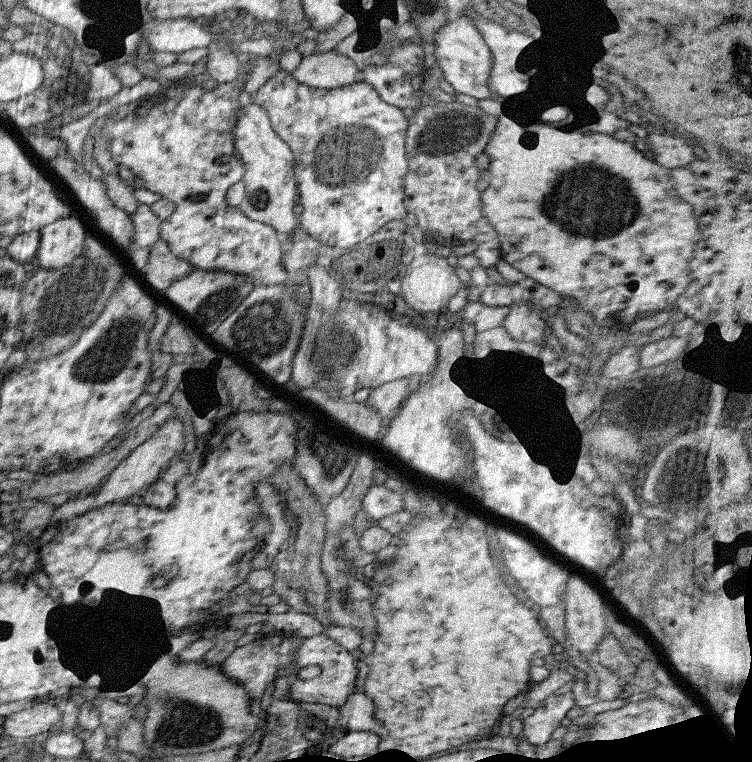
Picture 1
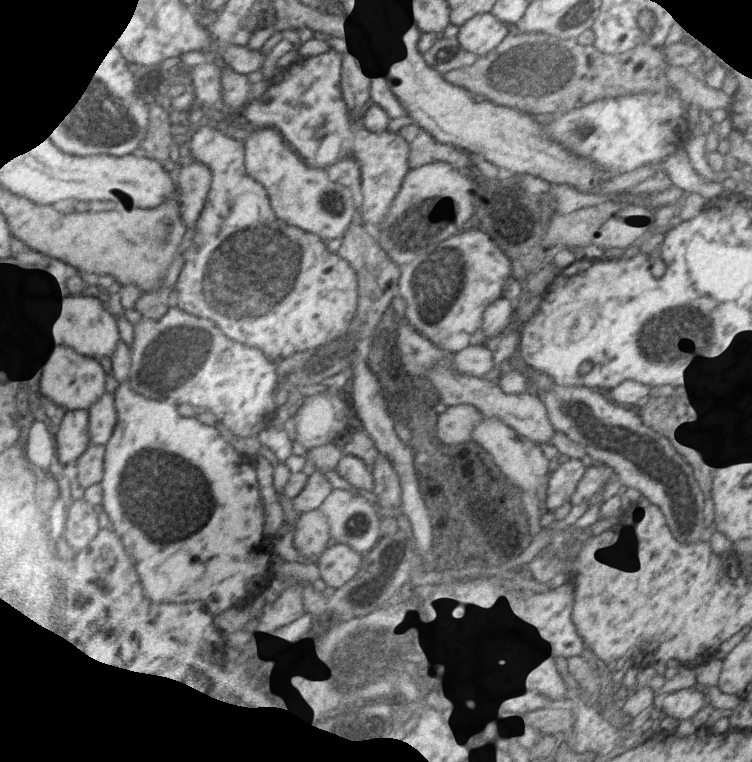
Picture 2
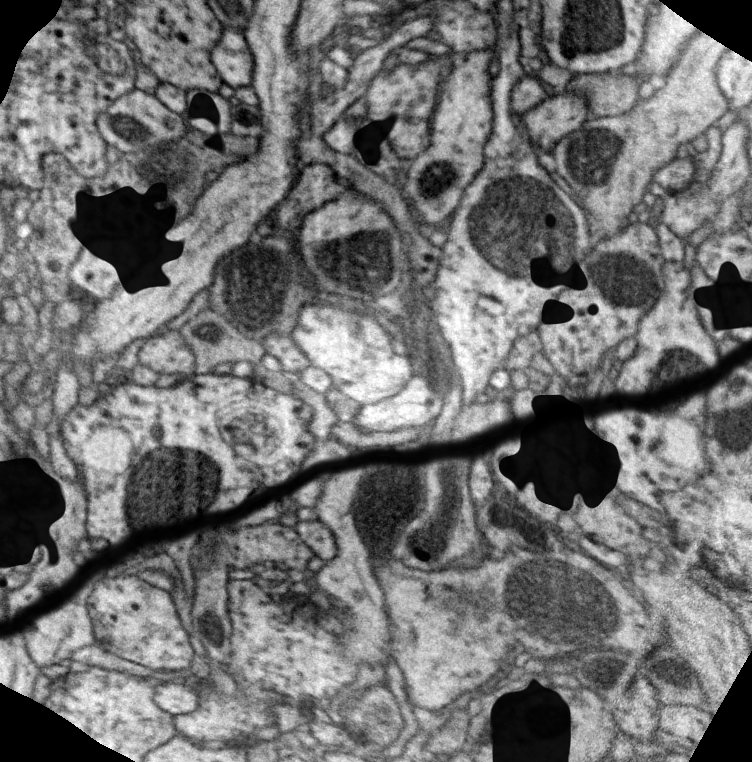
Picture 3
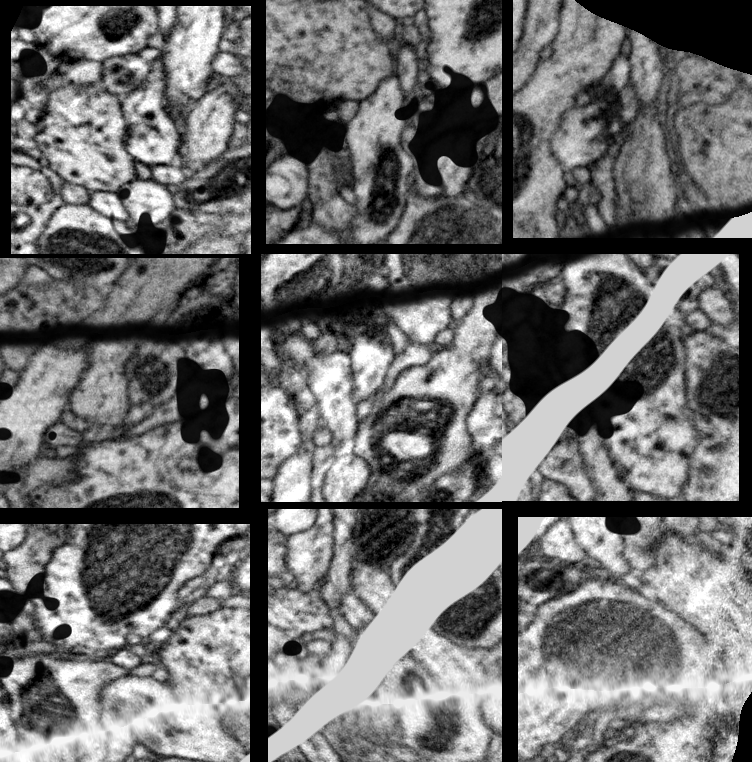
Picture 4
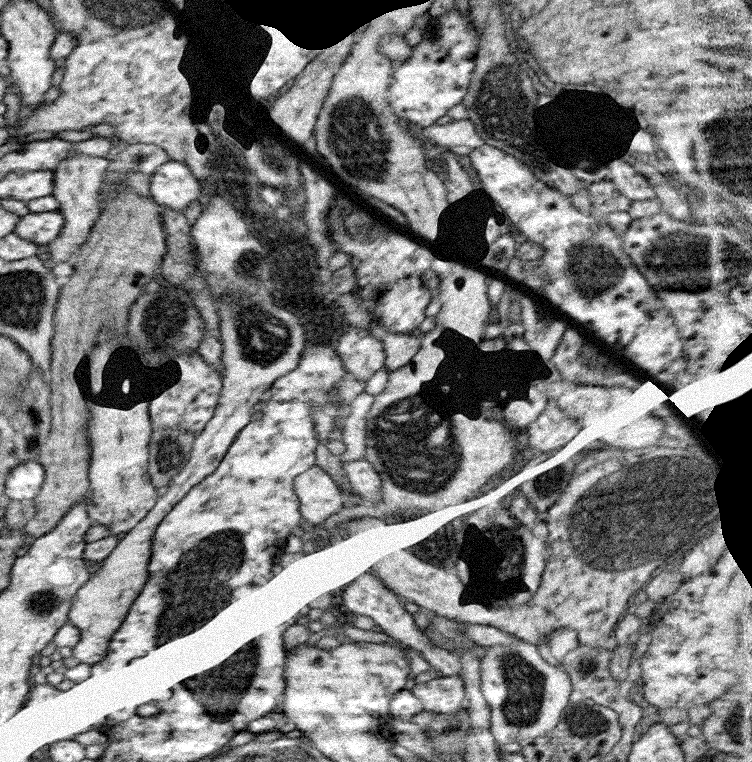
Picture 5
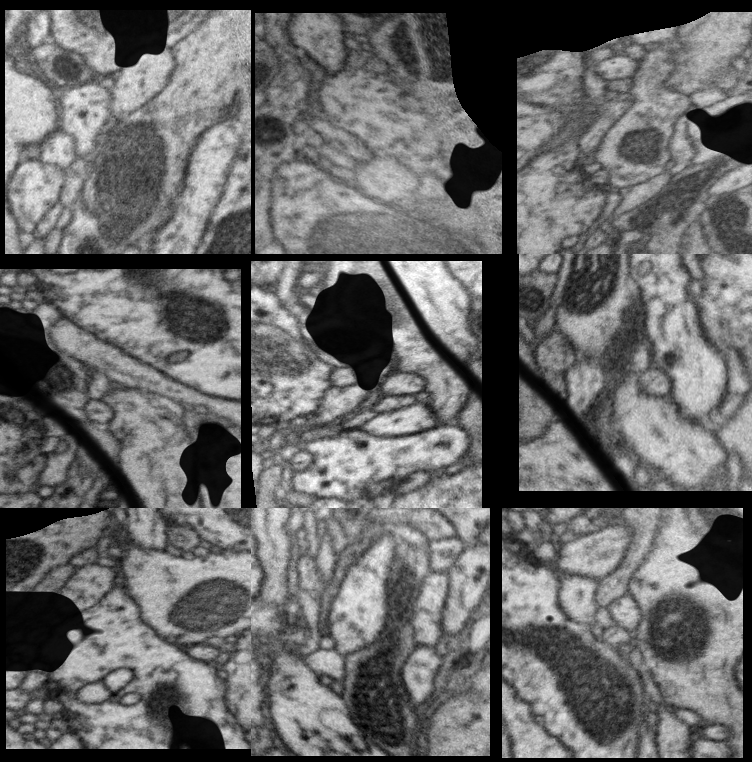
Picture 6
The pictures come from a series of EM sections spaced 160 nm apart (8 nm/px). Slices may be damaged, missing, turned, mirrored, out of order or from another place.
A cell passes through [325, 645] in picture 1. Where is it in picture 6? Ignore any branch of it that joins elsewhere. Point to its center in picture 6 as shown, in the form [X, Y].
[191, 599]

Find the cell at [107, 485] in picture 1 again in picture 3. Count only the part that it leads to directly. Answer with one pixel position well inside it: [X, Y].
[168, 353]

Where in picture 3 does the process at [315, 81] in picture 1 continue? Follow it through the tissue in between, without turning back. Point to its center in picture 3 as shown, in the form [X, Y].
[528, 93]

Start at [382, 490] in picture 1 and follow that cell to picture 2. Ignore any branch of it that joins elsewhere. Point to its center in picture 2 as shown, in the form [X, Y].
[562, 484]

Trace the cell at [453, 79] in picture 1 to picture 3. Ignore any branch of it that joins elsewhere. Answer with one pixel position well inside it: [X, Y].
[683, 213]

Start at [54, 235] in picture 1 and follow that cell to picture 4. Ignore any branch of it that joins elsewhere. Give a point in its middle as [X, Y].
[147, 203]

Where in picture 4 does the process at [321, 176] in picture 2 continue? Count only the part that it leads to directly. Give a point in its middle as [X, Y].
[383, 174]

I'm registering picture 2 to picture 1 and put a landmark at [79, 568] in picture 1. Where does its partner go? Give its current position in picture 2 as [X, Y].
[737, 233]

